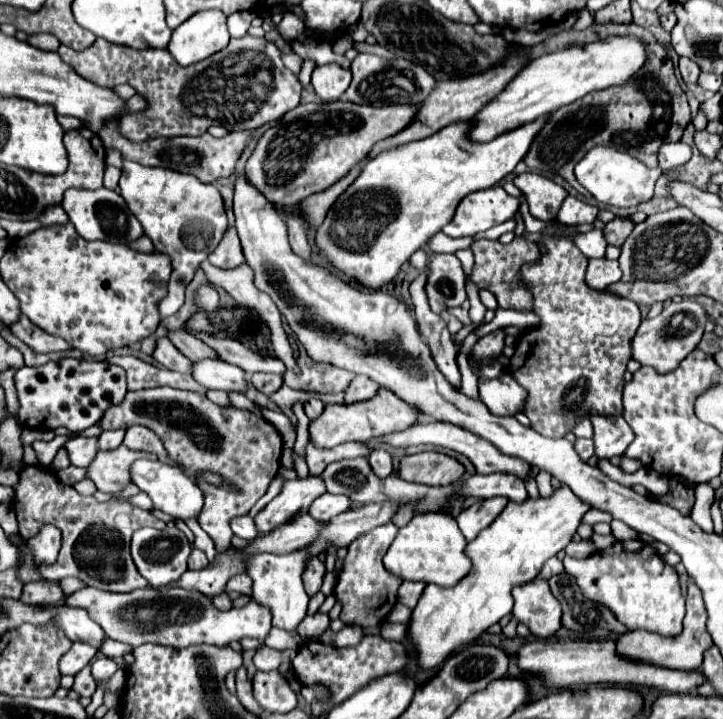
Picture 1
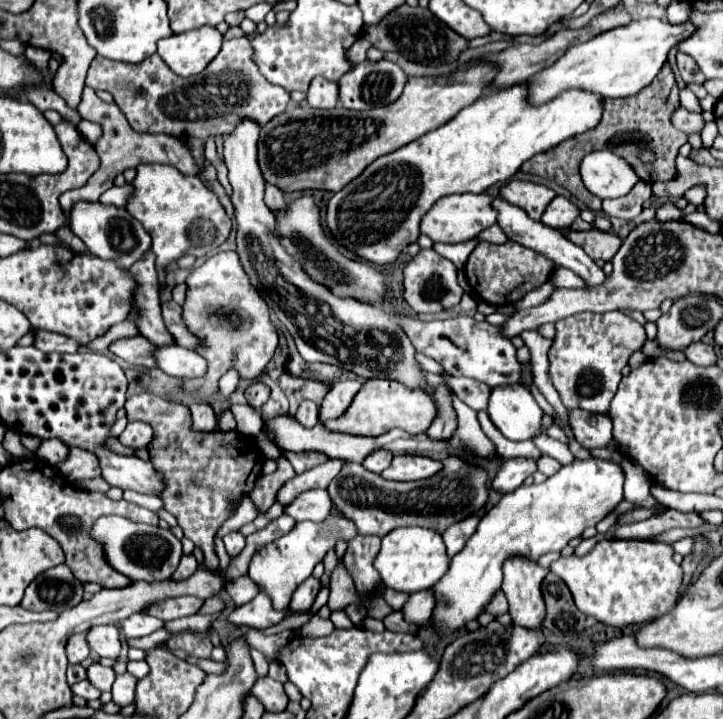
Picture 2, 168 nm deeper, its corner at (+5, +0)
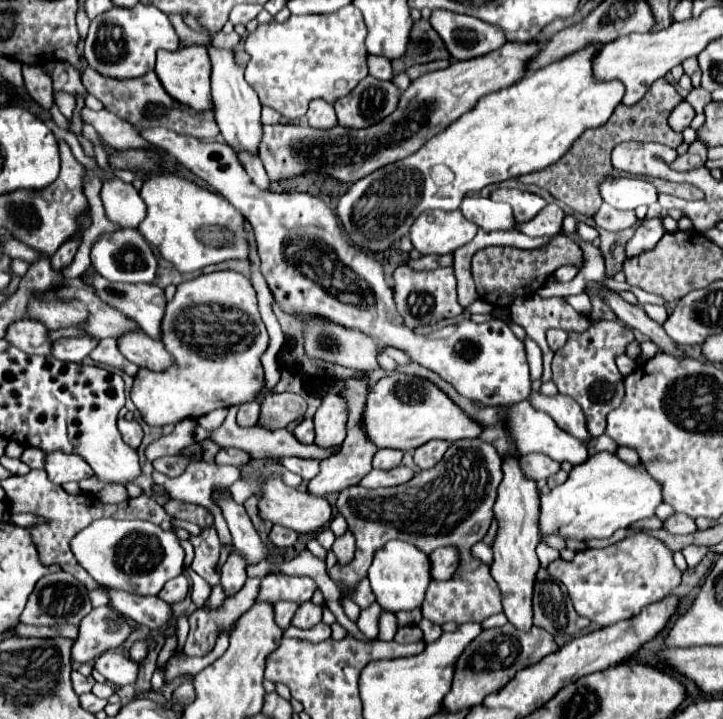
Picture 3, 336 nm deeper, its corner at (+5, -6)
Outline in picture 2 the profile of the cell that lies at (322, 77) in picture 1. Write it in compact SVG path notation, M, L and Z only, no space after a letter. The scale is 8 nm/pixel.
M314 78L310 88L308 88L308 96L306 96L308 104L312 108L334 108L338 104L338 82L332 80L324 80L324 78Z

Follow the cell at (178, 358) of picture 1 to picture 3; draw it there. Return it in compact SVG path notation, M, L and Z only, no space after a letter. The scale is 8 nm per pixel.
M104 338L98 342L96 350L92 350L90 358L98 364L104 364L104 366L112 366L112 368L118 368L118 370L124 370L126 374L134 376L138 372L138 366L128 362L120 350L116 350L116 340L114 338Z

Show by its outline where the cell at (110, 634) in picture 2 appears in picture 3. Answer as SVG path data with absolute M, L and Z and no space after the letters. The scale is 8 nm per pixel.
M104 652L96 662L94 668L100 670L100 674L106 680L112 680L116 684L134 684L138 680L138 670L140 664L122 656L120 652Z

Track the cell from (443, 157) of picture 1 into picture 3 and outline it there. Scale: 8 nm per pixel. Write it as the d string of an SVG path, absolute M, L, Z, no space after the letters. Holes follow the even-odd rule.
M584 46L582 50L564 56L560 62L552 62L544 68L538 68L536 72L526 74L514 86L480 98L476 108L460 116L456 122L452 122L452 126L448 126L448 130L444 130L442 134L436 134L436 138L430 138L412 156L394 164L388 164L368 174L360 182L354 182L352 188L340 198L340 204L338 204L338 218L344 230L348 232L350 240L358 244L360 248L366 248L374 254L384 252L394 242L398 242L404 234L408 234L412 222L424 210L438 208L438 210L452 212L460 206L466 192L476 192L488 184L500 184L504 180L542 170L544 166L550 166L552 162L560 160L568 152L568 146L572 146L572 142L584 130L602 126L624 98L624 84L620 80L606 82L606 80L594 78L592 60L598 52L600 52L600 46ZM436 164L448 164L448 168L456 174L452 184L438 186L432 180L430 170Z

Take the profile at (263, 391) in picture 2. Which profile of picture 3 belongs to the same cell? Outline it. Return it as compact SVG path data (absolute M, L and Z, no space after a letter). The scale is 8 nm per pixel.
M256 400L246 402L246 404L242 404L240 410L238 410L236 424L238 424L238 426L244 426L244 428L254 426L254 422L256 422L256 414L260 414L260 402L256 402Z

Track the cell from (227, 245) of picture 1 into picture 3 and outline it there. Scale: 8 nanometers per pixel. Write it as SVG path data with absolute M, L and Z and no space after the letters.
M212 272L182 282L174 298L166 306L160 328L160 342L172 354L174 364L162 372L140 368L130 390L130 398L148 426L162 428L166 424L176 424L184 418L196 420L216 408L244 404L248 400L254 400L254 396L264 386L260 356L268 348L268 332L258 312L256 290L252 288L250 280L238 272Z

